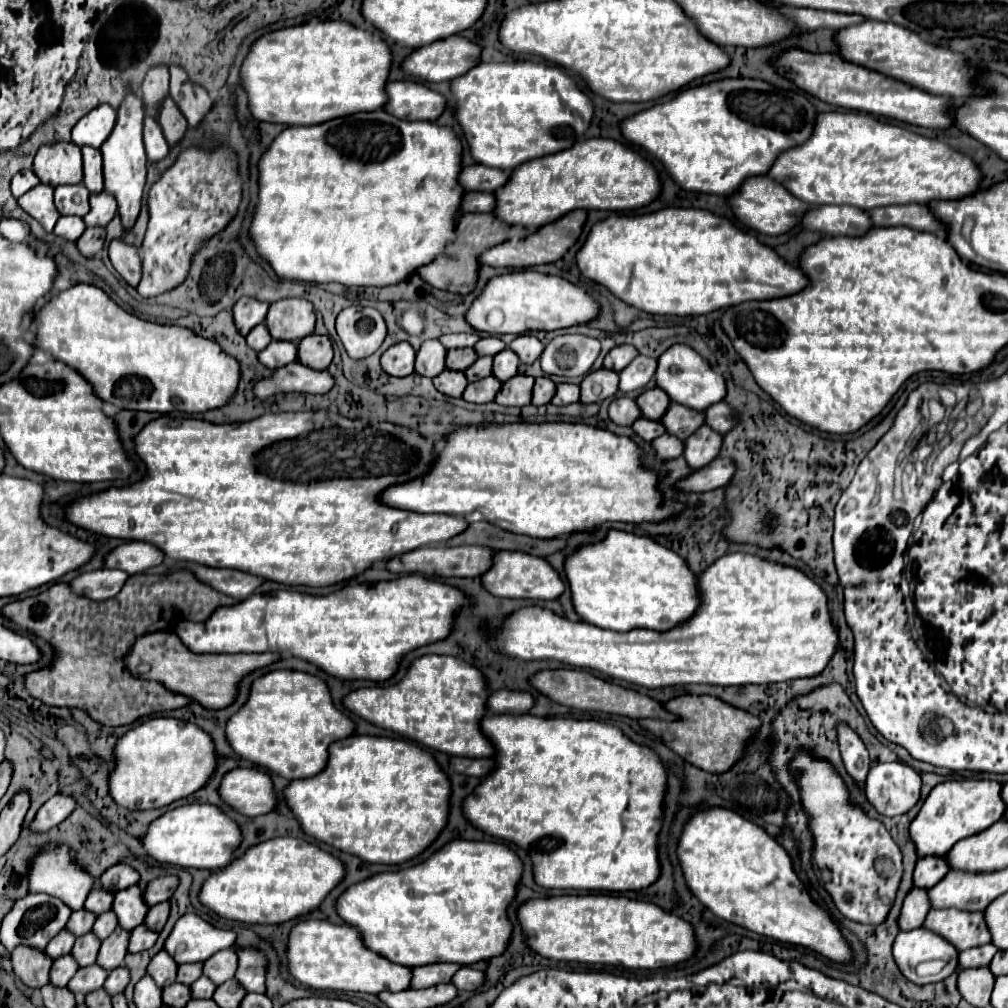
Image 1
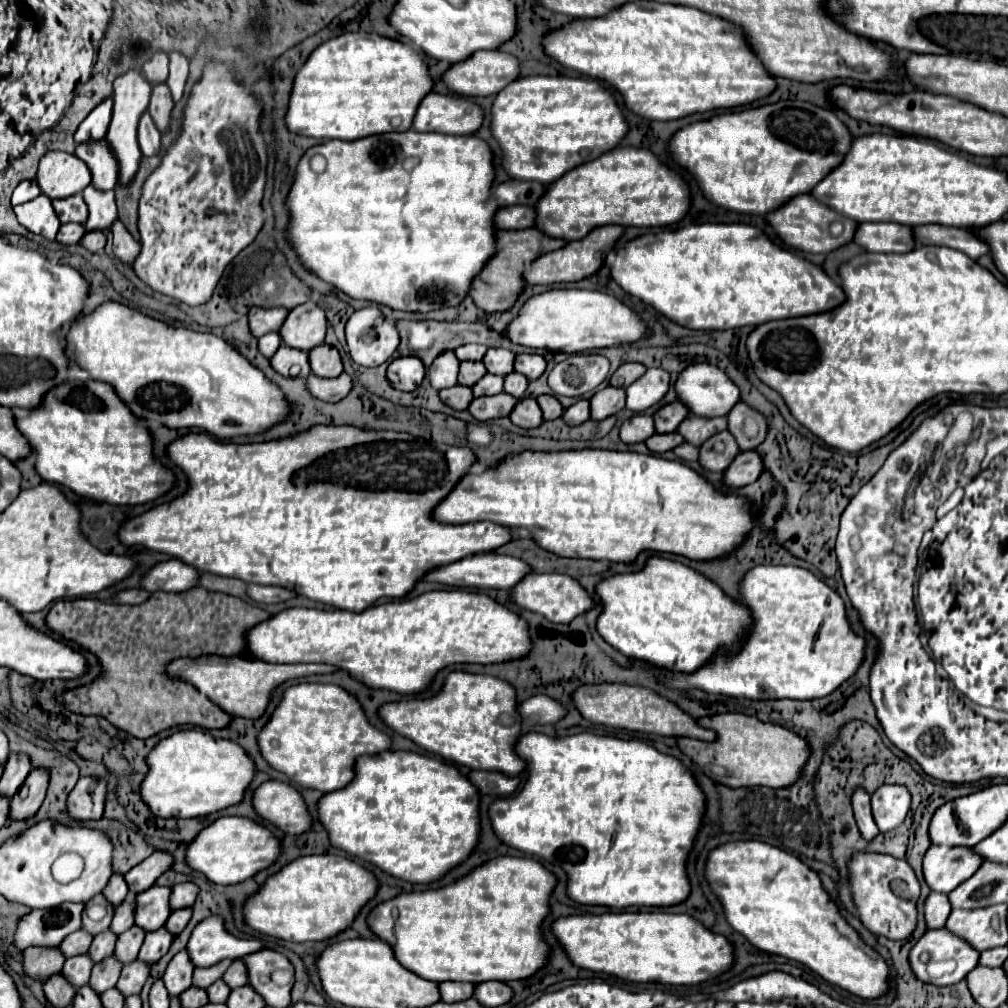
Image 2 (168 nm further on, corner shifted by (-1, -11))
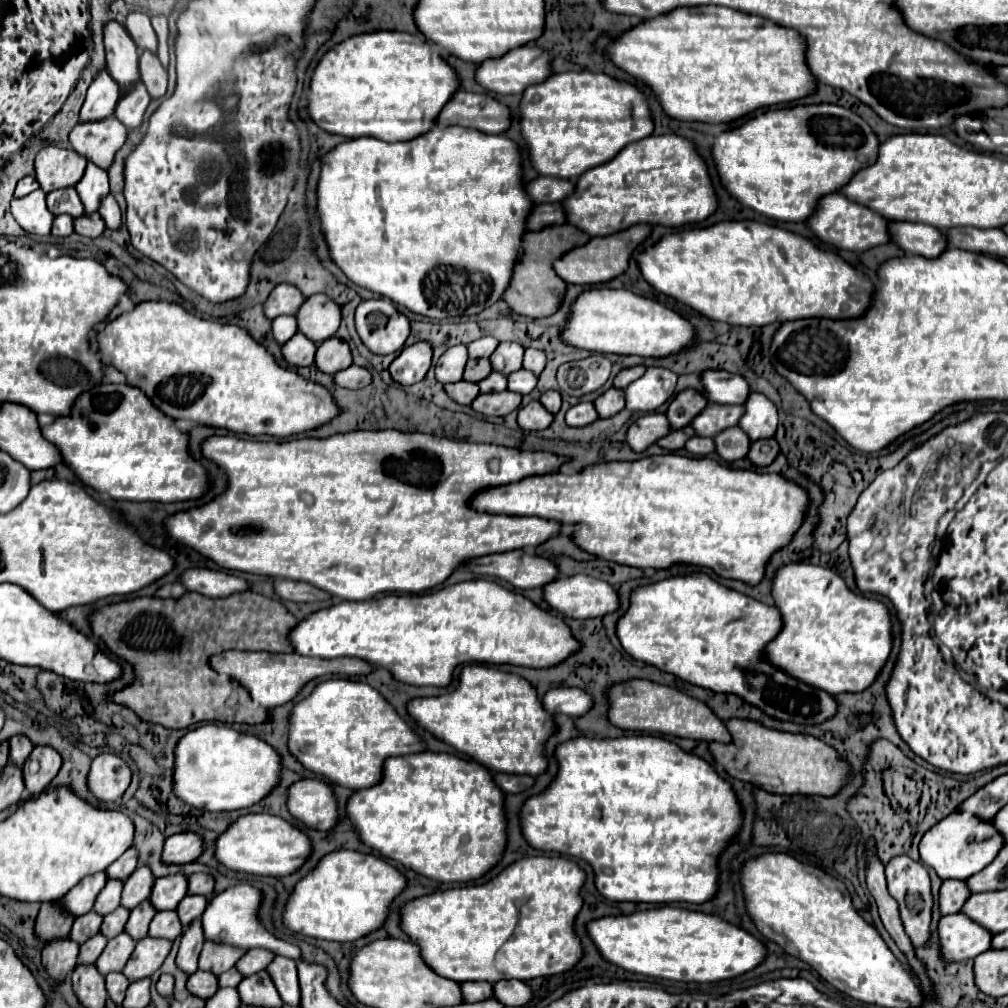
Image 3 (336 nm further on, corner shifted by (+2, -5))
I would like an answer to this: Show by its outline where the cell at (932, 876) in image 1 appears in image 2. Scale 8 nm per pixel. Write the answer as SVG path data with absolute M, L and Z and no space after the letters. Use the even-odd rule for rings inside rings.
M931 844L923 858L923 874L931 890L949 894L961 882L969 880L981 864L983 858L973 848Z

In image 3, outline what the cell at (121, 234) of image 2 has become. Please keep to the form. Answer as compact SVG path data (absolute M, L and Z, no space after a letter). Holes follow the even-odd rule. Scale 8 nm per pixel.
M108 194L108 196L100 202L98 214L104 218L106 228L110 228L110 230L120 230L120 226L122 226L122 212L120 212L118 202L114 200L112 194Z

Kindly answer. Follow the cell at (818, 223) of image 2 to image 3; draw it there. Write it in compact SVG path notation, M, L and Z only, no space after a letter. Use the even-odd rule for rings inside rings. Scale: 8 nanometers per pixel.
M838 192L826 194L816 202L814 212L806 220L806 226L822 242L826 242L830 246L836 246L836 248L842 248L842 250L856 250L856 252L858 250L868 250L872 246L886 244L890 240L890 236L888 236L888 220L884 220L882 216L878 216L876 212L872 212L866 206L860 206L860 204L854 204L854 202L846 200Z

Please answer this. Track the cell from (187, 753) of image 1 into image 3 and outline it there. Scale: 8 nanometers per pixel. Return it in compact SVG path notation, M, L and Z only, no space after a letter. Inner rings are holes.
M204 724L186 732L176 744L172 794L198 810L240 810L260 802L278 782L278 774L280 758L270 744L228 726Z

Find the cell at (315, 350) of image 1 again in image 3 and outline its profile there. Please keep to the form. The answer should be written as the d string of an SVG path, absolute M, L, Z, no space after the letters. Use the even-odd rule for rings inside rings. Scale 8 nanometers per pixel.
M328 338L316 348L316 358L314 358L318 370L326 374L340 372L352 364L352 354L350 348L344 340L338 338Z

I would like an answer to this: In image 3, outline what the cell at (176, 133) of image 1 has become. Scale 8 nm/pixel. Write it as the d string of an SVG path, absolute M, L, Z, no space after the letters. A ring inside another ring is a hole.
M150 52L140 54L140 76L142 76L142 82L148 90L148 94L154 100L166 94L168 74L166 74L166 70L162 68L160 60L154 54L150 54Z

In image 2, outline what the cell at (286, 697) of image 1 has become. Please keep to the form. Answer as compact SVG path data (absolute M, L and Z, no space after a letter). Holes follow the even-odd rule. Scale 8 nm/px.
M297 684L287 688L283 702L259 734L265 760L305 788L335 792L355 776L355 762L363 754L391 750L391 738L375 728L359 700L335 684Z

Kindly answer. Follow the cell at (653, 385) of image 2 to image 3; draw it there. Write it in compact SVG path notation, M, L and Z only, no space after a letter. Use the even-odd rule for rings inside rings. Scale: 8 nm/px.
M650 366L644 376L632 382L626 392L626 408L632 412L654 412L660 408L676 388L676 374L666 368Z

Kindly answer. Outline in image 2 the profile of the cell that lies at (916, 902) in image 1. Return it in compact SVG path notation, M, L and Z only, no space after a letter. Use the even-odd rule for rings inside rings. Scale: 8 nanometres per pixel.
M931 892L925 902L925 920L929 928L943 928L951 914L951 902L947 894Z

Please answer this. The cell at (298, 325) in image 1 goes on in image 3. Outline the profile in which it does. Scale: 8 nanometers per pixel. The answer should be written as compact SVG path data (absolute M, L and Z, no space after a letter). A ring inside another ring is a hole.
M314 294L304 300L300 310L296 312L298 332L308 340L320 344L326 338L334 336L340 326L340 308L326 298L324 294Z

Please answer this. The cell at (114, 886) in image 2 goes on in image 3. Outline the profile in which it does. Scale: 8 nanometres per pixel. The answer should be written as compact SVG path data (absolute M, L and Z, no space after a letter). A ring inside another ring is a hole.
M128 848L116 862L112 862L106 870L108 878L116 878L116 880L126 880L132 872L136 870L136 850Z

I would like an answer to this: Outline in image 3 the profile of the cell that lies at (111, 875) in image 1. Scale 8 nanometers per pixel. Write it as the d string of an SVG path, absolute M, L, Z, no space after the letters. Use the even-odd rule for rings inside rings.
M182 832L166 838L162 848L164 864L186 864L194 862L202 852L202 838L192 832Z

